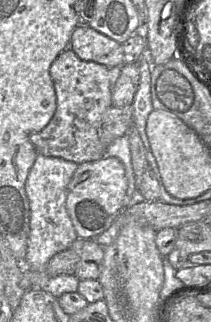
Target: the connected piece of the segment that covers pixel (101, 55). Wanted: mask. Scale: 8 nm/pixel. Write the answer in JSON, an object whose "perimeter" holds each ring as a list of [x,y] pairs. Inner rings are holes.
{"perimeter":[[[79,24],[74,29],[69,48],[83,61],[95,62],[107,68],[124,65],[123,45],[88,24]]]}

